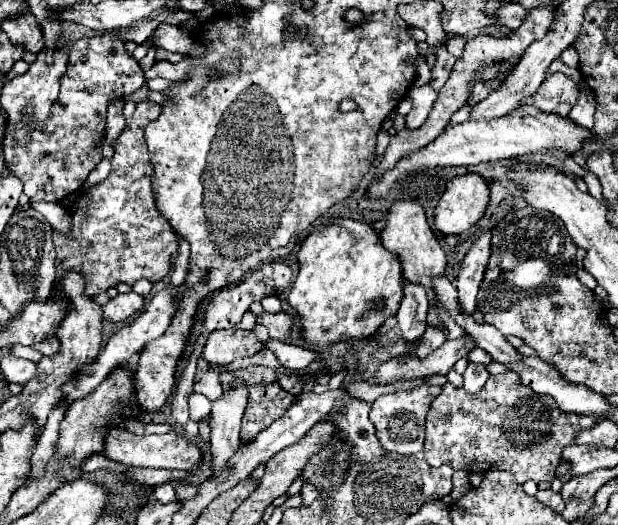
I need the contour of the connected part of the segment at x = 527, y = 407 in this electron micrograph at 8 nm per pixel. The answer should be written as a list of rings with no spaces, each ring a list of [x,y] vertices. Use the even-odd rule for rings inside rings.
[[[513,372],[493,374],[481,392],[469,394],[463,388],[453,388],[449,382],[443,384],[443,392],[433,400],[427,422],[425,422],[425,444],[423,456],[431,466],[449,464],[455,470],[465,472],[487,472],[487,470],[505,470],[513,474],[517,484],[525,480],[533,482],[553,482],[553,468],[561,458],[565,446],[575,442],[575,436],[581,430],[593,428],[601,418],[595,414],[573,414],[563,412],[551,396],[541,396],[531,388],[519,384]]]

